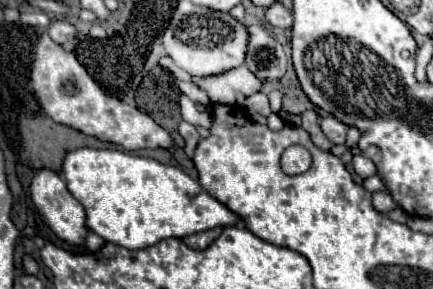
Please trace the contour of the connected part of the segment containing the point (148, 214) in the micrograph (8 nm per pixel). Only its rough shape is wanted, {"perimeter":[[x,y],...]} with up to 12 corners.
{"perimeter":[[121,150],[63,162],[87,226],[129,250],[241,222],[181,168]]}

